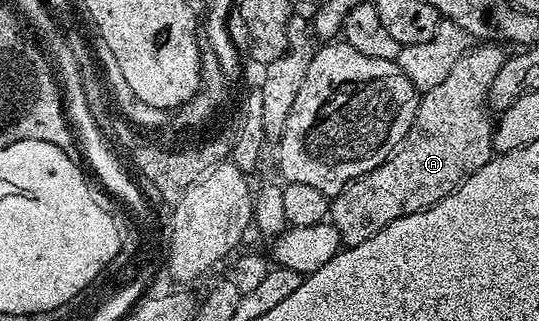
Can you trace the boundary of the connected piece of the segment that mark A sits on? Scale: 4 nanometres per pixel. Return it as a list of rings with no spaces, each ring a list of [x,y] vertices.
[[[491,41],[472,46],[466,55],[459,58],[457,65],[453,65],[449,77],[445,77],[441,85],[433,85],[433,89],[422,92],[413,125],[394,153],[381,165],[377,165],[377,169],[348,183],[331,199],[329,221],[337,229],[340,244],[344,248],[361,245],[361,241],[369,241],[373,233],[381,233],[381,229],[397,221],[397,217],[405,217],[409,213],[424,211],[433,206],[458,189],[473,173],[477,173],[481,165],[491,160],[495,123],[487,94],[493,85],[493,77],[497,77],[505,60],[503,51],[502,46]]]

